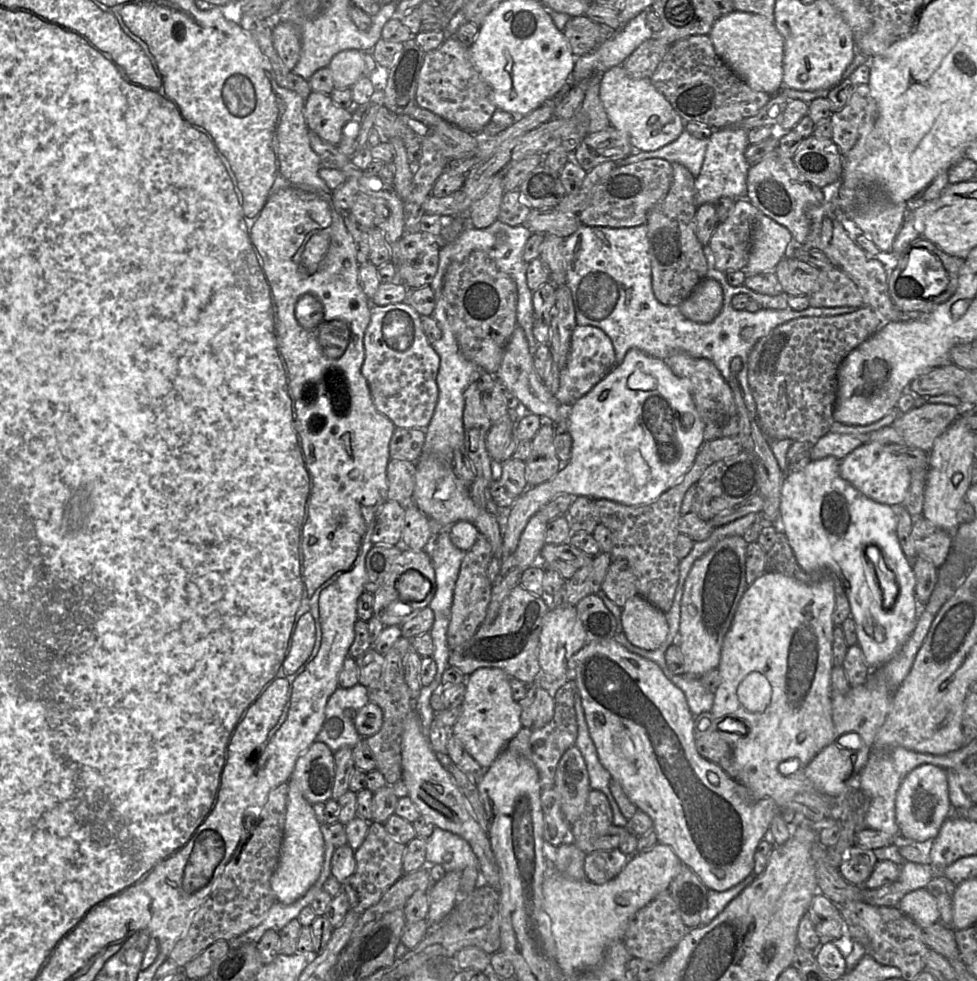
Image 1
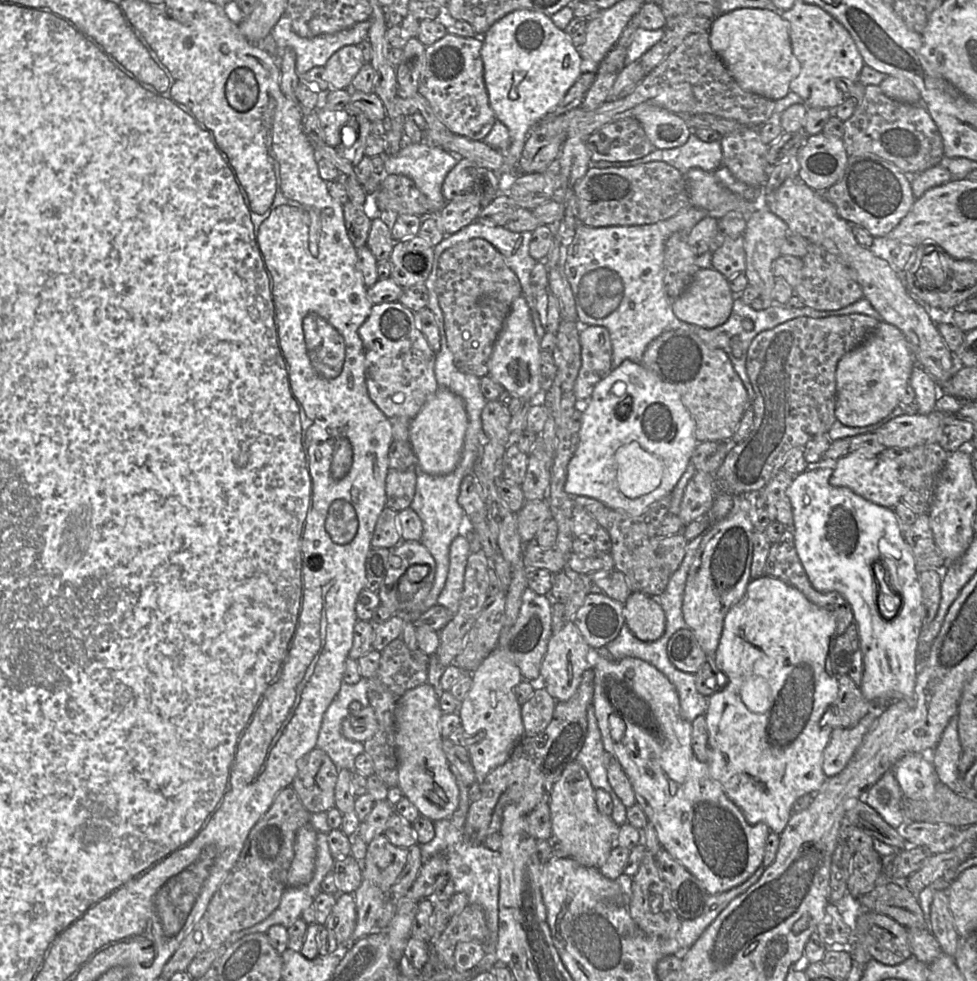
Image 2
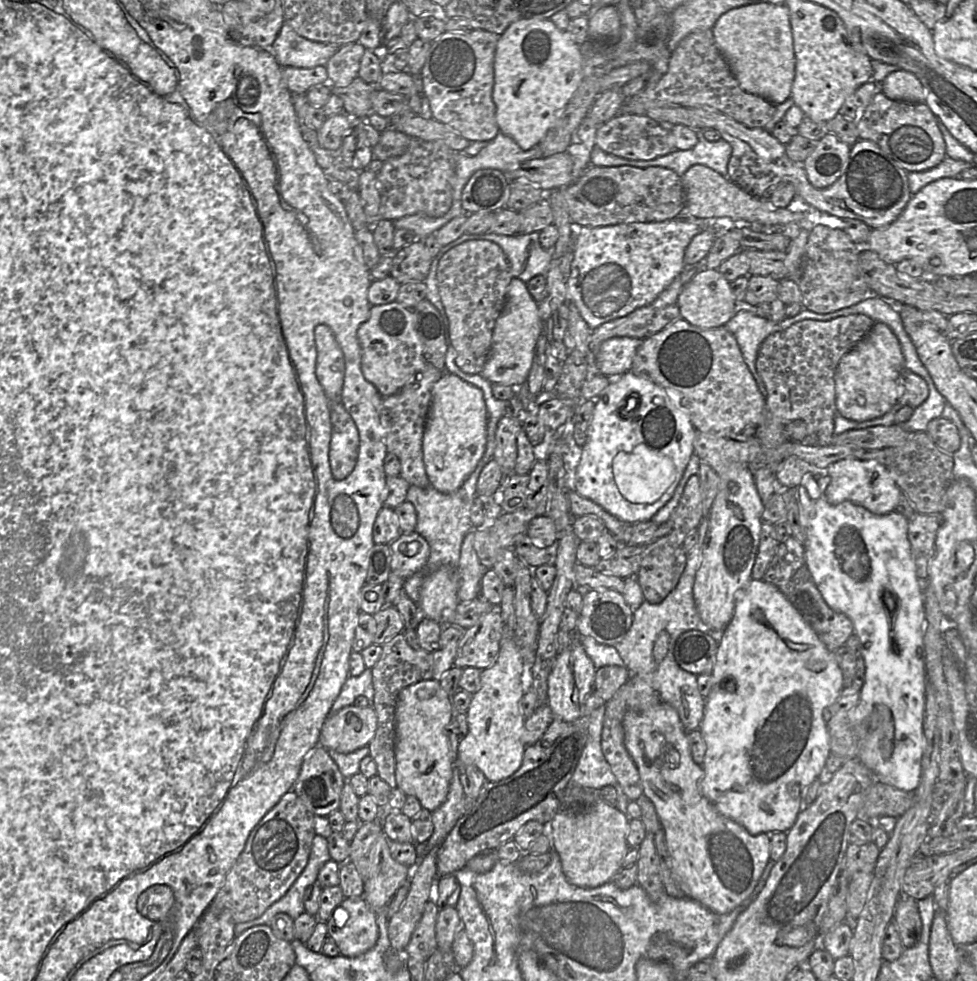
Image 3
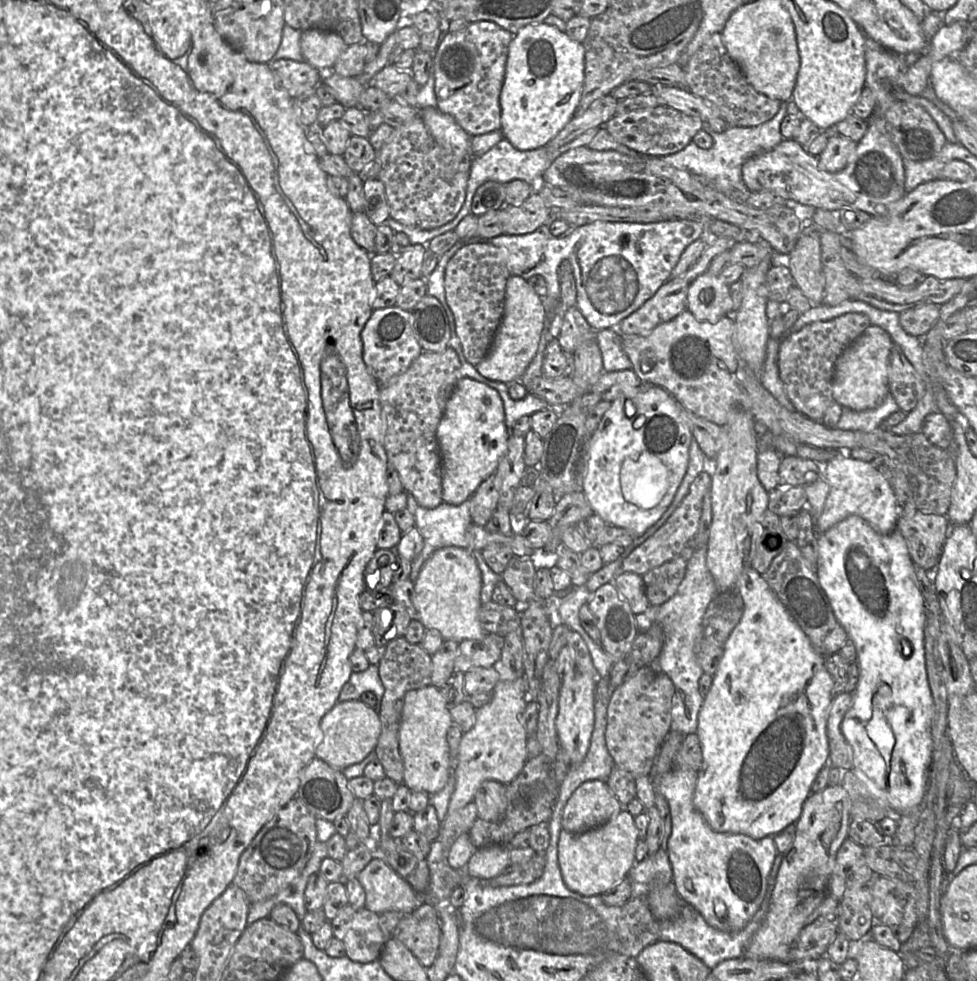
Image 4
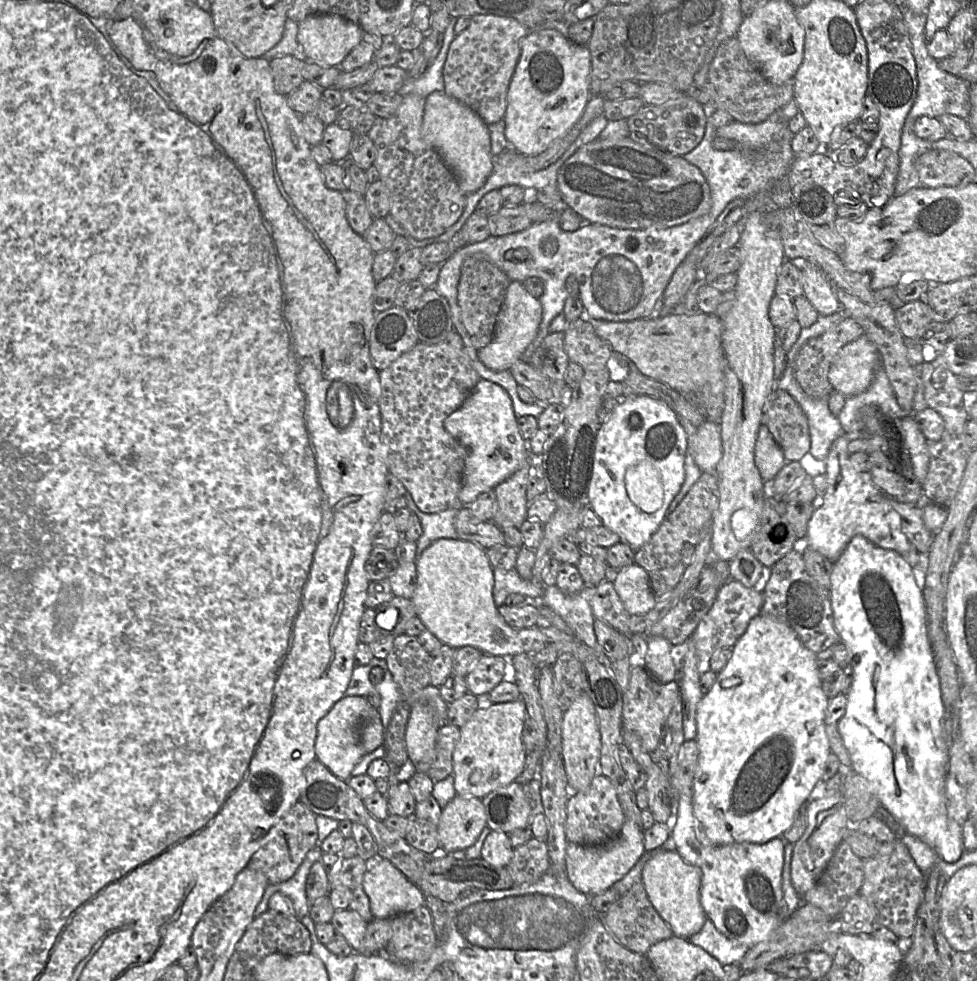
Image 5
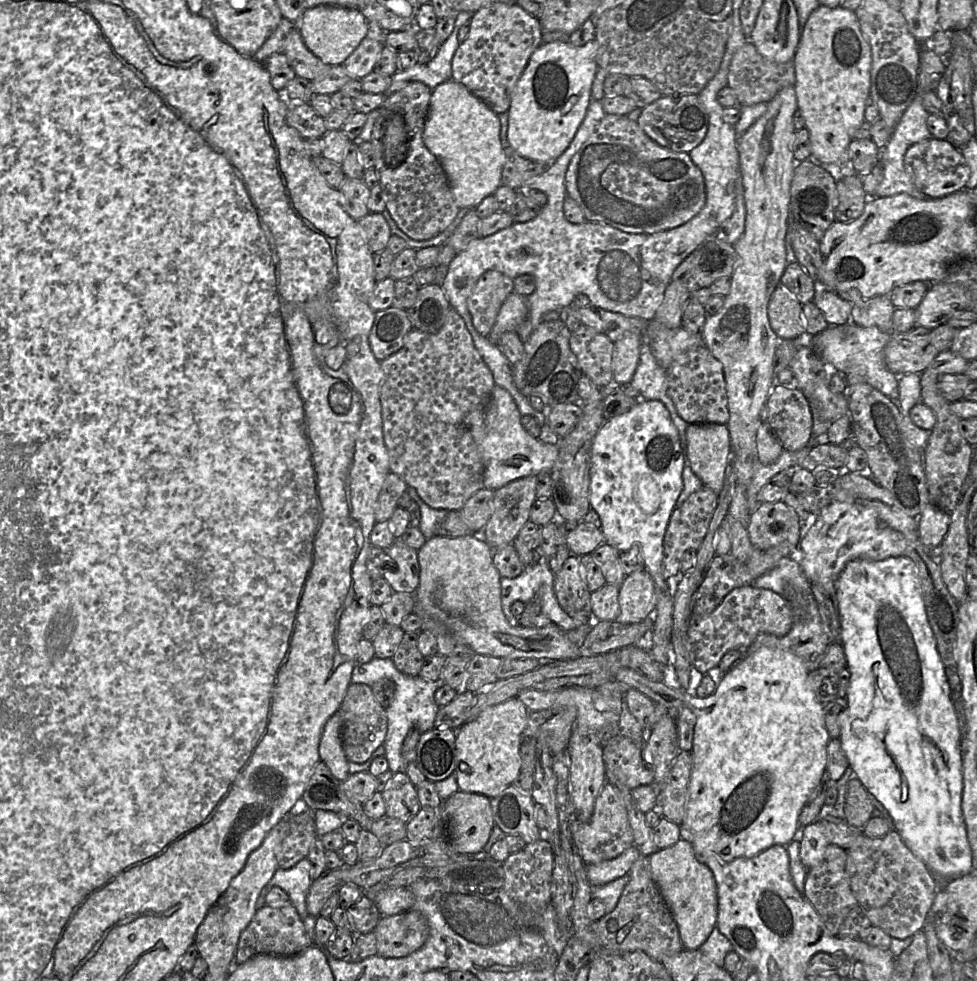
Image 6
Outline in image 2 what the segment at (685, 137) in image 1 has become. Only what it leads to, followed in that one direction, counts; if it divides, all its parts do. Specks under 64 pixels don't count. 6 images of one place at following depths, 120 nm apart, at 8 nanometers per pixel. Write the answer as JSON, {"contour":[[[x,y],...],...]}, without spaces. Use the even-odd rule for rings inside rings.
{"contour":[[[693,132],[687,142],[676,148],[655,149],[646,156],[630,161],[599,161],[591,165],[596,168],[622,168],[637,166],[653,161],[666,162],[675,167],[682,175],[686,175],[692,168],[714,172],[722,165],[723,151],[721,141],[704,142]]]}

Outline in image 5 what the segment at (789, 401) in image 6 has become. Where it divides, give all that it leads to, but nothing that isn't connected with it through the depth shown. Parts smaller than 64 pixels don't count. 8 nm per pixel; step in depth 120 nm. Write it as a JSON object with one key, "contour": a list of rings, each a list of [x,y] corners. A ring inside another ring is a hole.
{"contour":[[[776,386],[772,389],[764,404],[763,424],[781,447],[787,461],[799,461],[809,452],[807,418],[787,391]]]}

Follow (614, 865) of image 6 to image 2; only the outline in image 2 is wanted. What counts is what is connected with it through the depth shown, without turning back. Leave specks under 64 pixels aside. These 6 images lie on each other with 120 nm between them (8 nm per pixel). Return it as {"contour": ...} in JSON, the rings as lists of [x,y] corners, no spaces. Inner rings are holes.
{"contour":[[[576,760],[566,766],[553,785],[549,806],[552,837],[560,843],[569,854],[560,858],[573,858],[583,866],[599,869],[606,862],[611,851],[618,846],[620,827],[614,822],[611,816],[603,815],[599,812],[595,801],[595,789],[591,785],[585,769]]]}

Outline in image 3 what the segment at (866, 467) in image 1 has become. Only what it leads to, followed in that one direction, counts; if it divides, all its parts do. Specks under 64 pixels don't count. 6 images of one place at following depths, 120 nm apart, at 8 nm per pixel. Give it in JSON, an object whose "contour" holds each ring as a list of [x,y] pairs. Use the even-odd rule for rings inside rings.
{"contour":[[[846,458],[830,464],[827,470],[830,476],[826,489],[828,503],[836,505],[850,501],[876,515],[885,515],[895,511],[901,490],[892,478],[889,469],[884,465],[873,460]]]}

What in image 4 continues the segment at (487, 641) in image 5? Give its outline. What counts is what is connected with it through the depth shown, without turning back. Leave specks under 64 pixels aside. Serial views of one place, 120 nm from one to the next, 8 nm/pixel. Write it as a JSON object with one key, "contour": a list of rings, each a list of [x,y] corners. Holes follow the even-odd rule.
{"contour":[[[455,546],[440,548],[425,561],[414,581],[414,617],[417,617],[426,629],[437,630],[444,640],[461,642],[481,639],[487,633],[478,619],[478,611],[482,605],[481,587],[481,572],[470,549]]]}

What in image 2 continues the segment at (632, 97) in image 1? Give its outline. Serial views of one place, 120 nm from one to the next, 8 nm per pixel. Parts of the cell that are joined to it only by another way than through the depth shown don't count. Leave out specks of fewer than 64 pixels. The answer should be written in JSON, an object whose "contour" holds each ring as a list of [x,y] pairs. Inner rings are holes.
{"contour":[[[640,104],[634,108],[633,118],[639,121],[655,149],[680,147],[692,133],[677,114],[658,106]]]}

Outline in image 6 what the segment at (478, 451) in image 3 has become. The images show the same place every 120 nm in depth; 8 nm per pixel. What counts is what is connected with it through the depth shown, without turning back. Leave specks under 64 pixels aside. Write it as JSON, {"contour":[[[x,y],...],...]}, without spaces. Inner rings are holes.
{"contour":[[[496,384],[487,405],[464,416],[464,424],[476,442],[483,461],[483,488],[495,491],[516,479],[550,472],[554,466],[559,455],[558,444],[544,443],[530,435],[522,426],[521,417],[511,394]]]}

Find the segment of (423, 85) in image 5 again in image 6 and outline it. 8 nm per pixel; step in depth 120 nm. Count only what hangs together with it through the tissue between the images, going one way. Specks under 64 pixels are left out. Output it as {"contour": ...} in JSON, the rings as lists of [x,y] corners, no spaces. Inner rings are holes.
{"contour":[[[467,11],[459,12],[450,36],[440,46],[436,56],[427,64],[416,63],[406,70],[398,70],[391,77],[391,84],[383,93],[384,96],[389,97],[413,81],[422,82],[433,90],[441,83],[452,79],[452,59],[459,46],[458,32],[471,20],[473,14]]]}

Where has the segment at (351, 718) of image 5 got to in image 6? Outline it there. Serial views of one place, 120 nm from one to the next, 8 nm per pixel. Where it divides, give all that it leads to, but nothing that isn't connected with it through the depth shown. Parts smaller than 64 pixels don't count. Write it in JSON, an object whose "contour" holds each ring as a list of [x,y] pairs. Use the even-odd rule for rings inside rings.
{"contour":[[[340,712],[333,714],[326,722],[319,744],[319,757],[341,782],[349,773],[349,762],[346,759],[341,740],[342,718]]]}

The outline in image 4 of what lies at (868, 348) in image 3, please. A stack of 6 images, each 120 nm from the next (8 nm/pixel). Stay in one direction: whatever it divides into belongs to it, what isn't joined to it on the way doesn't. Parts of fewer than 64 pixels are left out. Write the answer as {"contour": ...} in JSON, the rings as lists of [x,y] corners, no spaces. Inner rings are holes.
{"contour":[[[877,325],[868,326],[839,356],[835,363],[832,394],[842,407],[864,411],[878,407],[889,392],[888,363],[893,340]]]}

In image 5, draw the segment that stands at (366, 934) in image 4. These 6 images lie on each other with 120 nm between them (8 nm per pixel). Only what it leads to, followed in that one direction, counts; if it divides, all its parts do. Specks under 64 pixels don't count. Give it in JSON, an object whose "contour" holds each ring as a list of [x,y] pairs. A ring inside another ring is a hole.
{"contour":[[[350,909],[335,910],[330,923],[336,933],[342,935],[353,949],[353,952],[366,954],[364,937],[368,922]]]}

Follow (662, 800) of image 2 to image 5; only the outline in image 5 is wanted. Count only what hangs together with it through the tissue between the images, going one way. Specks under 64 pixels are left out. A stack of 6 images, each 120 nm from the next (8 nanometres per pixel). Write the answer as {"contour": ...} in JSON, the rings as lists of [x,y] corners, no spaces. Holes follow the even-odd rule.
{"contour":[[[692,795],[680,796],[673,817],[669,817],[670,838],[674,850],[689,864],[701,871],[700,904],[715,928],[732,942],[752,947],[769,937],[783,924],[782,868],[784,862],[784,841],[781,837],[766,843],[733,843],[715,845],[701,836],[700,827],[692,813]]]}

